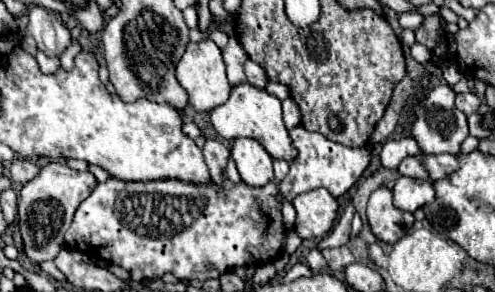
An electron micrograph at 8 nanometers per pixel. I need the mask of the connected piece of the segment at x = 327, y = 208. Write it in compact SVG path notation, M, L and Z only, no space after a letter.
M314 188L298 194L292 200L292 206L296 210L294 230L304 240L324 236L332 228L338 212L338 202L326 188Z

